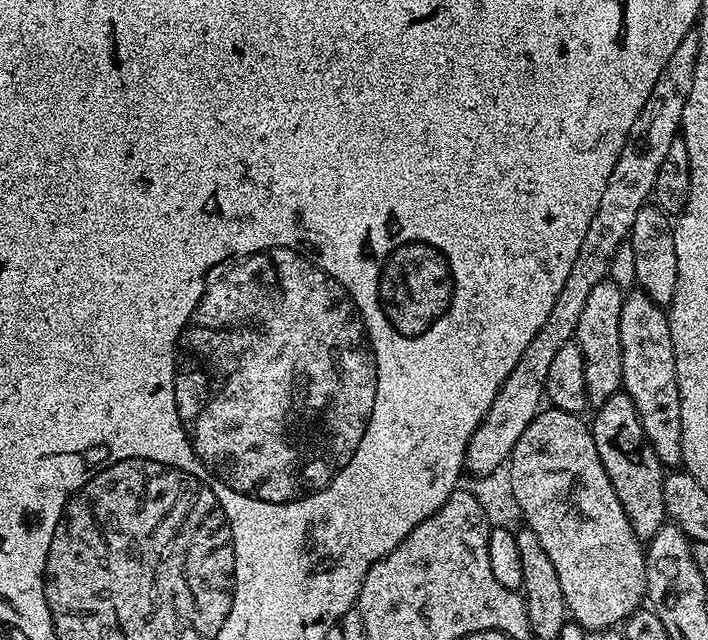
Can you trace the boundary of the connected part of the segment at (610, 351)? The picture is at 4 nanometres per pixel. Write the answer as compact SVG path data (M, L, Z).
M609 279L598 282L598 286L594 286L594 290L586 298L586 306L578 317L578 330L574 339L582 350L586 364L586 394L588 403L592 406L606 402L606 398L622 388L622 338L618 322L625 295L625 289L620 288L618 282Z

